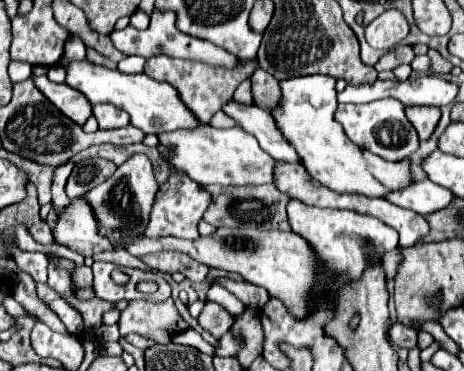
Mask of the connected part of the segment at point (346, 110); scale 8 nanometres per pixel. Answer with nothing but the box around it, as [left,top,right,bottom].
[335,99,419,161]

